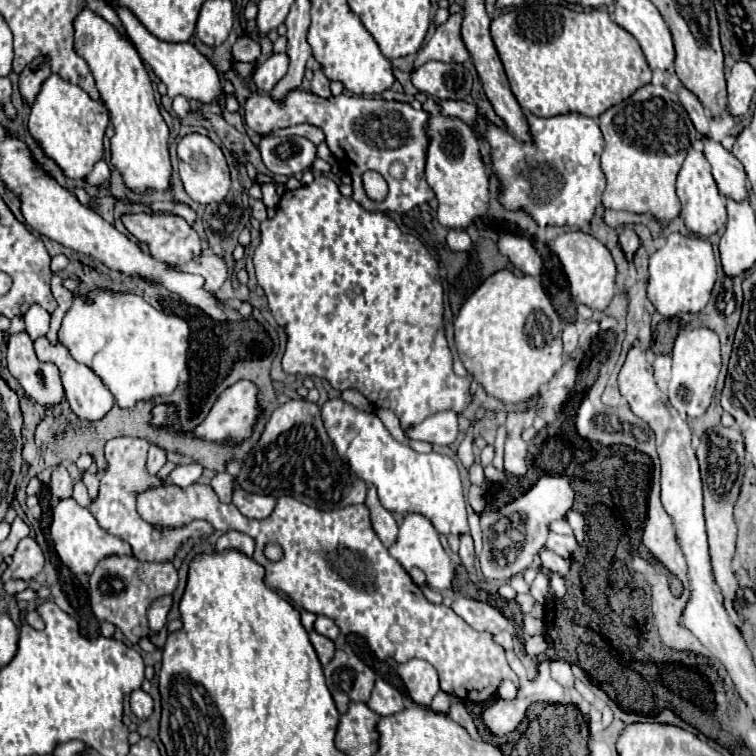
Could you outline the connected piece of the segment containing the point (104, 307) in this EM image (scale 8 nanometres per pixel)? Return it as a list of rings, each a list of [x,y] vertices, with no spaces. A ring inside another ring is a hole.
[[[96,290],[86,296],[74,298],[74,304],[66,312],[62,326],[58,330],[58,342],[68,348],[72,358],[86,364],[114,394],[120,408],[134,408],[142,400],[152,400],[158,396],[170,396],[178,386],[178,374],[186,368],[188,354],[188,336],[190,328],[186,320],[178,316],[168,316],[150,306],[144,298],[130,292],[110,292]]]

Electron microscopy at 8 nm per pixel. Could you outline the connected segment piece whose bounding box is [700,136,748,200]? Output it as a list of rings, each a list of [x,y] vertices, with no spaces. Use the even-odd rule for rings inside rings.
[[[708,136],[700,138],[704,144],[704,156],[712,164],[712,174],[718,184],[718,190],[734,200],[742,200],[748,196],[748,178],[744,174],[742,164],[736,156],[732,156],[720,142],[714,142]]]

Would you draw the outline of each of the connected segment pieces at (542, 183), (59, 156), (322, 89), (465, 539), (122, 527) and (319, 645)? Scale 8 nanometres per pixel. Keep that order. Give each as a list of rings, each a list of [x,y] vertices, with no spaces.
[[[526,112],[526,120],[530,126],[530,142],[522,142],[512,136],[508,130],[498,128],[492,122],[486,122],[484,140],[490,144],[490,160],[492,172],[498,178],[500,192],[498,202],[506,210],[528,210],[538,226],[578,226],[584,228],[594,218],[596,208],[600,206],[600,198],[606,186],[606,178],[600,168],[600,154],[604,148],[604,138],[596,118],[588,118],[584,114],[564,114],[552,118],[540,118]]]
[[[52,74],[44,84],[30,112],[28,130],[32,138],[42,146],[44,154],[52,158],[64,176],[80,180],[84,178],[104,154],[104,130],[108,126],[108,110],[104,104],[92,100],[82,88]]]
[[[316,70],[314,72],[314,78],[312,78],[312,94],[320,96],[320,98],[330,98],[330,82],[328,78],[324,76],[322,70]]]
[[[462,534],[460,536],[460,550],[458,550],[458,556],[462,560],[462,566],[468,570],[468,572],[476,572],[474,564],[476,564],[476,558],[474,558],[474,544],[472,544],[472,536],[470,534]]]
[[[120,436],[114,438],[106,444],[106,460],[108,460],[108,470],[100,478],[100,492],[98,498],[90,504],[90,512],[94,514],[96,522],[100,528],[104,528],[108,534],[122,538],[132,546],[132,552],[138,560],[142,562],[172,562],[174,556],[180,552],[180,548],[190,540],[190,538],[204,538],[214,532],[214,526],[204,520],[196,520],[186,528],[178,530],[166,530],[166,532],[156,532],[148,522],[144,522],[136,510],[136,496],[158,488],[166,486],[168,480],[158,478],[156,474],[150,474],[146,468],[146,454],[148,454],[150,442],[144,438],[132,438],[132,436]]]
[[[310,632],[310,644],[314,646],[322,666],[326,666],[334,658],[334,642],[330,638],[324,638],[324,636],[316,634],[316,632]]]

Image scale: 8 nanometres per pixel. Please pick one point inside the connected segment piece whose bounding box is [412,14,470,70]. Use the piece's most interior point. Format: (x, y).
(446, 45)

